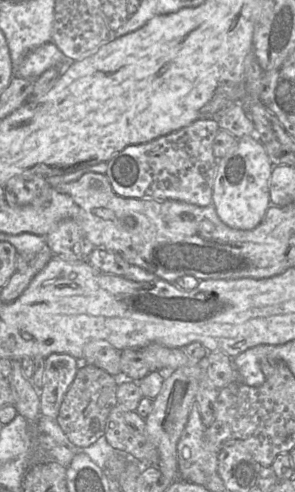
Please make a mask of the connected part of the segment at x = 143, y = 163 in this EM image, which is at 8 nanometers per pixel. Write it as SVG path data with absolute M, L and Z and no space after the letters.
M199 119L175 132L150 142L125 147L107 161L107 176L113 191L122 197L139 199L171 199L206 207L212 204L213 184L218 159L213 153L213 142L219 124L213 119Z

